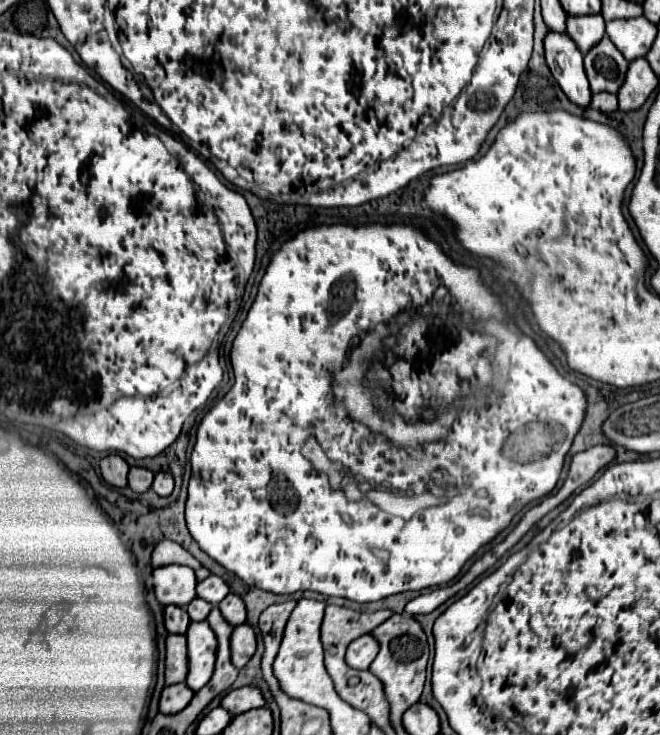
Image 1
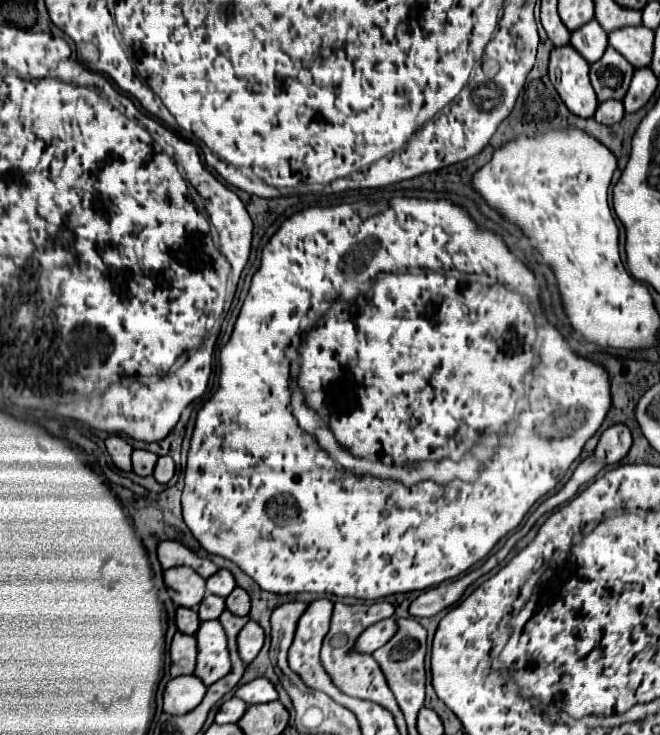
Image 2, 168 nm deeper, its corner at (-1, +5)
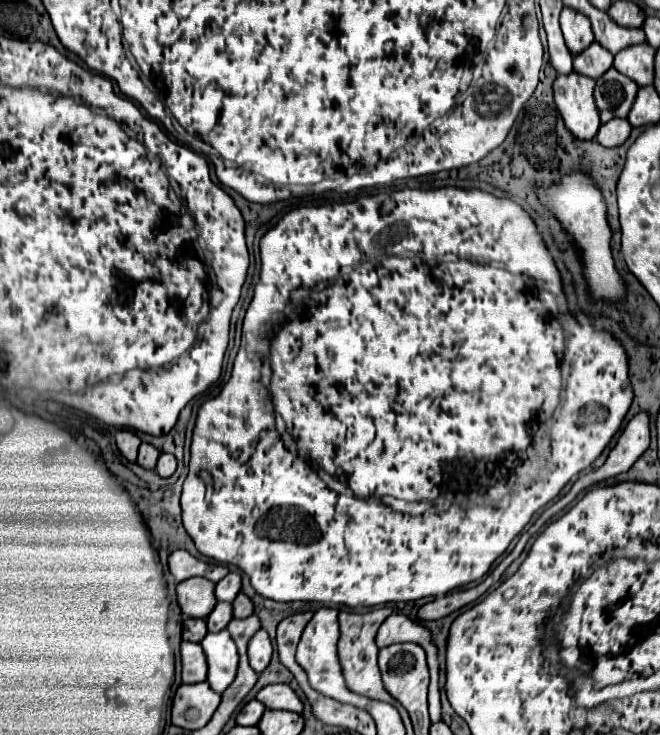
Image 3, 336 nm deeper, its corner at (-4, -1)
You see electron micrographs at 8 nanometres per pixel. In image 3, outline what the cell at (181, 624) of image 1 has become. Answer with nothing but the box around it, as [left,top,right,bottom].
[182,618,206,642]

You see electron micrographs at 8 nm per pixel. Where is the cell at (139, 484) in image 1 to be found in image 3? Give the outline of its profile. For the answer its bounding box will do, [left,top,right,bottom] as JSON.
[136,444,160,470]

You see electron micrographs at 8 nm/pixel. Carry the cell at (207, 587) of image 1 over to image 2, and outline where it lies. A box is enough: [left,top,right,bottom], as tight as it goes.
[207,570,235,596]

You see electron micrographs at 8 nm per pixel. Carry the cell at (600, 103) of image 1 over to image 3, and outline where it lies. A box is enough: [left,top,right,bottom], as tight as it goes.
[596,118,630,148]

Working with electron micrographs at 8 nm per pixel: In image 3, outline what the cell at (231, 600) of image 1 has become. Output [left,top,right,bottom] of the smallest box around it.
[232,592,254,618]

